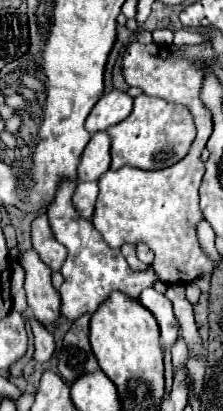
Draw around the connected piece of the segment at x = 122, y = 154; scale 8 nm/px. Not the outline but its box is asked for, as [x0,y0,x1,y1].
[106,96,196,170]

